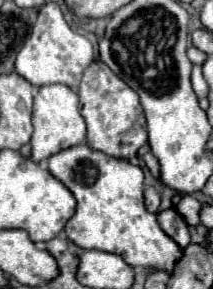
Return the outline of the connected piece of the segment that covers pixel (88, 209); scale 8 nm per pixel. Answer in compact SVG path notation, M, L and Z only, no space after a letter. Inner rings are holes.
M87 143L69 147L51 155L49 171L57 177L77 199L77 211L65 225L67 237L81 249L101 249L121 255L131 267L145 267L147 271L165 269L173 271L181 249L169 235L165 235L155 219L143 205L143 169L129 161L93 151Z

